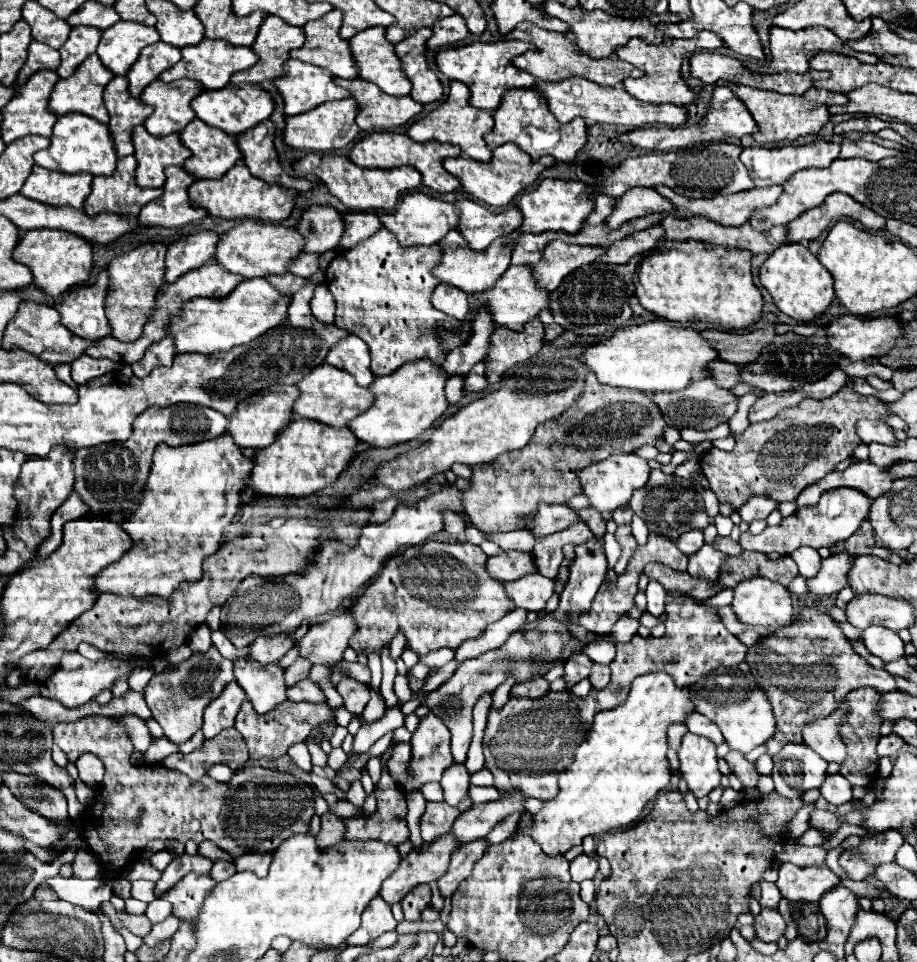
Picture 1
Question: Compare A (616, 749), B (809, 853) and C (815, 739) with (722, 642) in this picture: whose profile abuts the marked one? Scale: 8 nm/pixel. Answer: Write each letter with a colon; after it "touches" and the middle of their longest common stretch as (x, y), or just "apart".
A: touches (643, 675)
B: apart
C: apart

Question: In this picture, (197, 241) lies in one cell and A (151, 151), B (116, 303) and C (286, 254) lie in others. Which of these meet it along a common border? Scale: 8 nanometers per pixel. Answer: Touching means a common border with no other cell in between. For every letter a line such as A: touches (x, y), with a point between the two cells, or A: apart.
A: apart
B: touches (164, 263)
C: touches (215, 248)

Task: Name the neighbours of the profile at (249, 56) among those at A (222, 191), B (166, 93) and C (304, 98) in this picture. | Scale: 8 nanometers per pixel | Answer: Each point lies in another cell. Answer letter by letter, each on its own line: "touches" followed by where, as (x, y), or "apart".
A: apart
B: touches (197, 80)
C: apart

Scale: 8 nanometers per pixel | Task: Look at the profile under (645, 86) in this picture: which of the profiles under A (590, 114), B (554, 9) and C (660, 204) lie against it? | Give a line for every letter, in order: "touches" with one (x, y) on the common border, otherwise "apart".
A: touches (650, 102)
B: touches (643, 40)
C: apart

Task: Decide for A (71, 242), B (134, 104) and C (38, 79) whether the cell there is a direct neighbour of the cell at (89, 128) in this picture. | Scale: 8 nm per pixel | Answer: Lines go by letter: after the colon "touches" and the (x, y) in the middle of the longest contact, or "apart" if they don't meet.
A: apart
B: touches (113, 140)
C: touches (53, 126)

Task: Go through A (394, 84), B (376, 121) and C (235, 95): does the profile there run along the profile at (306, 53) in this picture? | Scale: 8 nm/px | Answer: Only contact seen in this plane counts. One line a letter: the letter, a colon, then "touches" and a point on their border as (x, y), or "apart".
A: touches (354, 58)
B: touches (346, 78)
C: apart

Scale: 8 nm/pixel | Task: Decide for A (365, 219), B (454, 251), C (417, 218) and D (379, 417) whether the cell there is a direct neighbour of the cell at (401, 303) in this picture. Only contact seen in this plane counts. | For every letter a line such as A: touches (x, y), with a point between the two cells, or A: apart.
A: touches (360, 241)
B: touches (437, 263)
C: touches (405, 246)
D: touches (407, 363)

